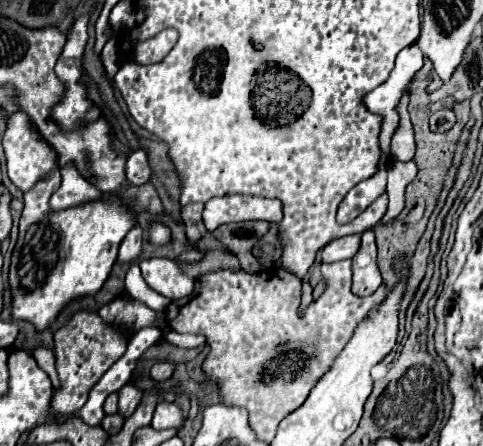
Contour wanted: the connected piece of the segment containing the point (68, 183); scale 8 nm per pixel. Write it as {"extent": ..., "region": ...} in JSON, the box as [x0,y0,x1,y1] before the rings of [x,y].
{"extent":[50,163,102,211],"region":[[[66,163],[60,169],[60,173],[62,173],[62,185],[50,197],[52,211],[64,211],[68,207],[84,205],[86,201],[102,199],[102,193],[82,177],[82,173],[78,171],[78,167],[74,163]]]}

